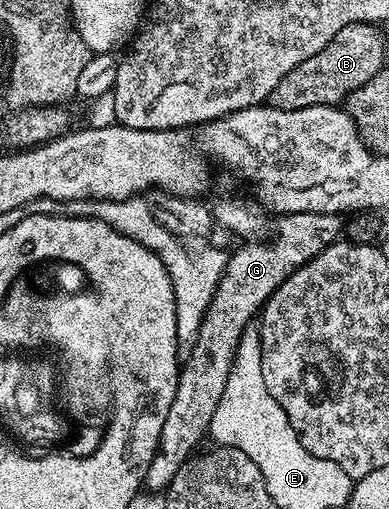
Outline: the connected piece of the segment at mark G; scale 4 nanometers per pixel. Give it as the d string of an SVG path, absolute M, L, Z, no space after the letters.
M306 211L283 214L277 221L280 222L277 225L275 222L274 232L267 239L241 244L244 246L229 256L228 266L224 268L222 279L204 313L198 339L190 355L183 358L178 387L174 391L174 403L170 403L170 411L166 411L166 423L162 423L156 454L148 474L144 476L147 488L167 490L174 475L178 475L182 463L186 463L201 448L200 440L209 436L208 428L214 419L218 399L222 399L222 391L226 388L226 379L230 375L232 360L242 335L257 320L264 304L272 298L272 292L294 270L312 261L328 245L336 244L344 232L345 218L339 213Z

